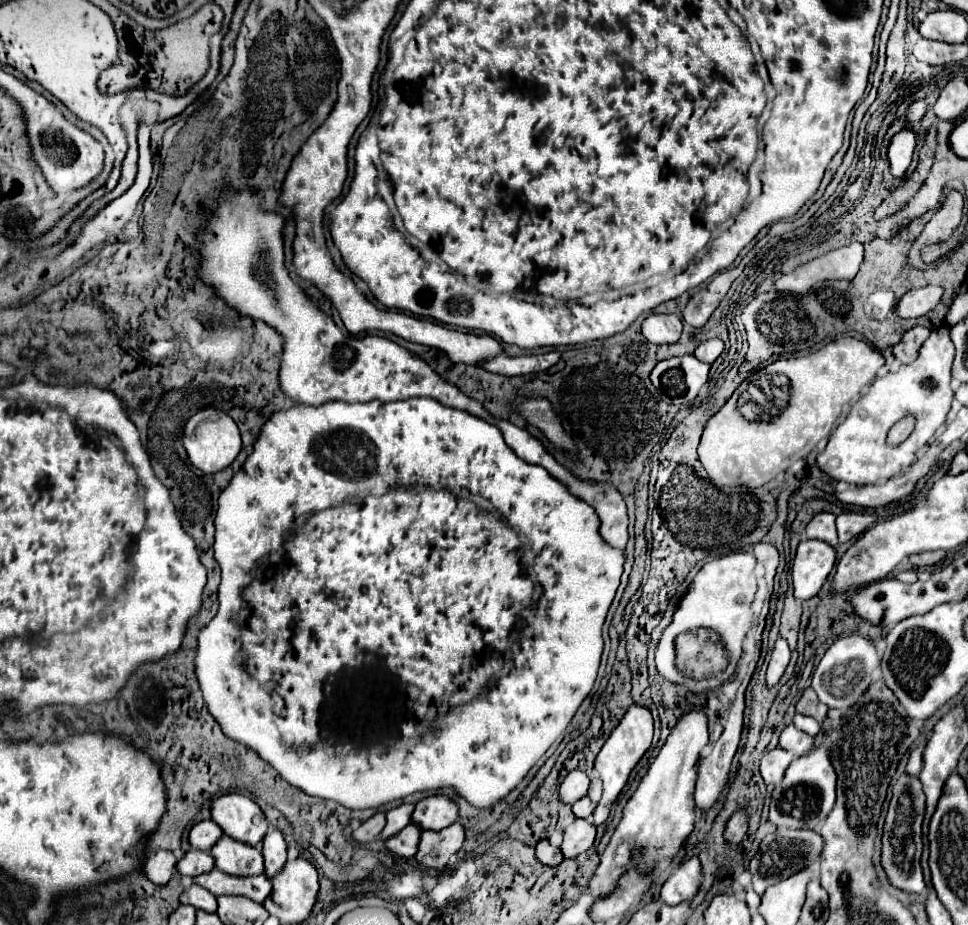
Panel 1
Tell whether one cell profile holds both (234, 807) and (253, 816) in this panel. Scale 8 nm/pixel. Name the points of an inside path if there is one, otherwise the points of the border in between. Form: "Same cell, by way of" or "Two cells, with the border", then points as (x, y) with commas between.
Same cell, by way of (245, 808)

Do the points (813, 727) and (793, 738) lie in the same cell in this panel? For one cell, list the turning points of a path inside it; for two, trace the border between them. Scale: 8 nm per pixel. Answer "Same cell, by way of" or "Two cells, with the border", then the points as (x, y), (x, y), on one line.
Two cells, with the border (792, 723), (797, 729), (799, 729), (799, 731), (803, 731), (803, 733), (807, 733), (807, 735), (811, 735), (811, 737), (814, 738)

